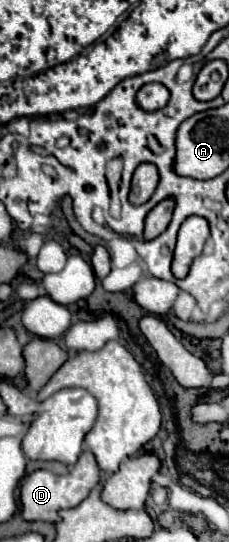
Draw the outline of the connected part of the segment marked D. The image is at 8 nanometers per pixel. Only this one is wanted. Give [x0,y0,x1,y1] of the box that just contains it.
[19,451,99,523]

